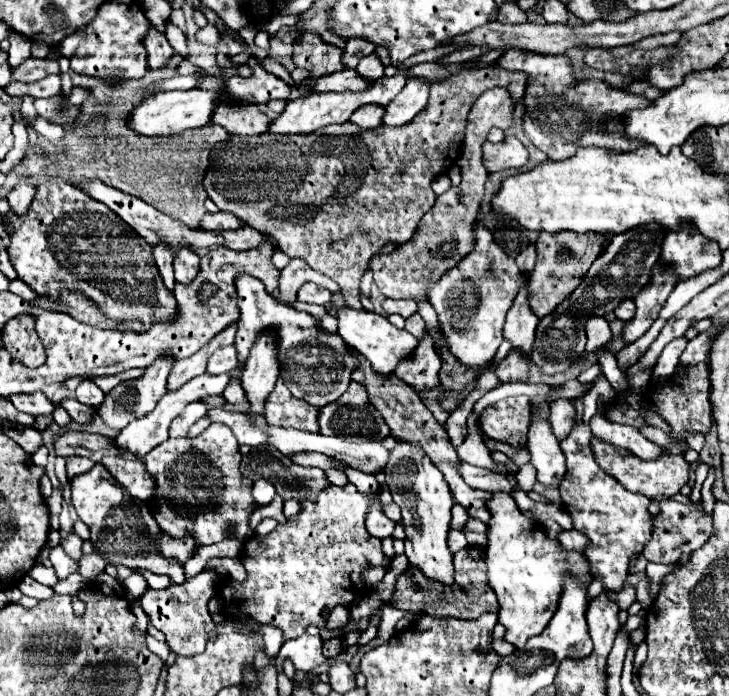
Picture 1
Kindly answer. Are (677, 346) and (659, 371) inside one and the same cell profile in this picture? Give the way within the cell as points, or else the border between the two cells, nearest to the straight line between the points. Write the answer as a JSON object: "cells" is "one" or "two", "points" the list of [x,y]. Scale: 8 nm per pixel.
{"cells":"one","points":[[669,358]]}

